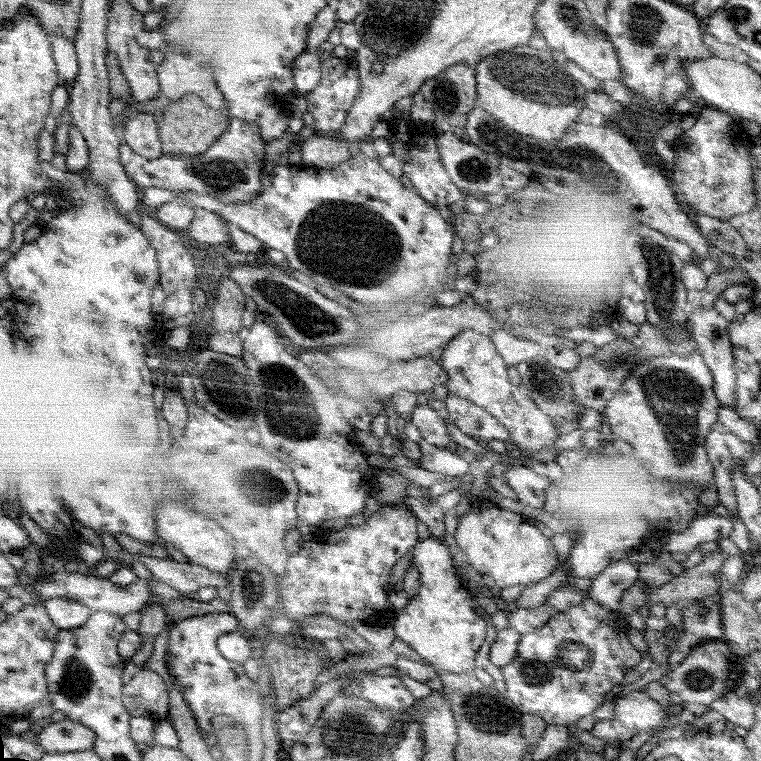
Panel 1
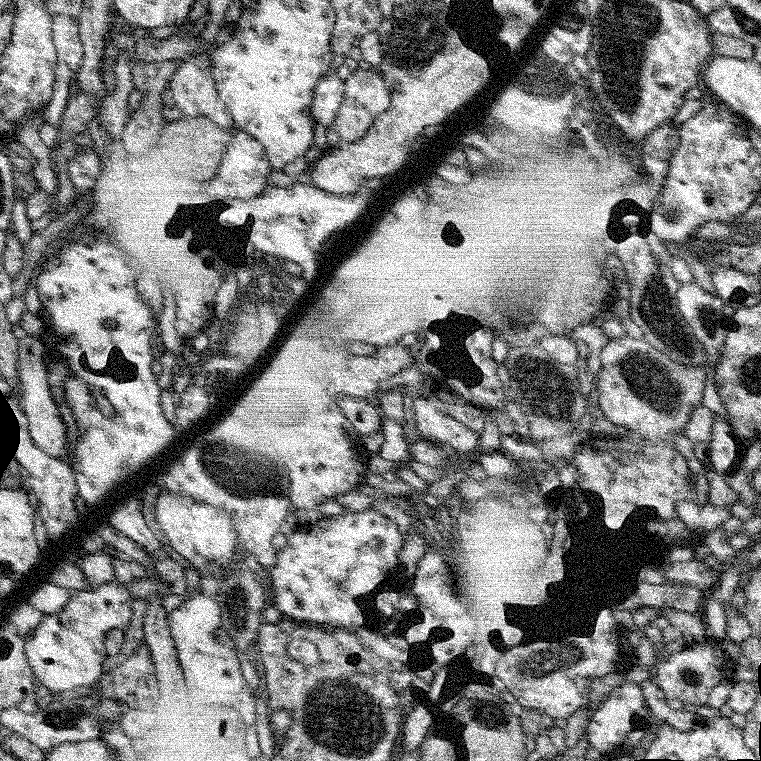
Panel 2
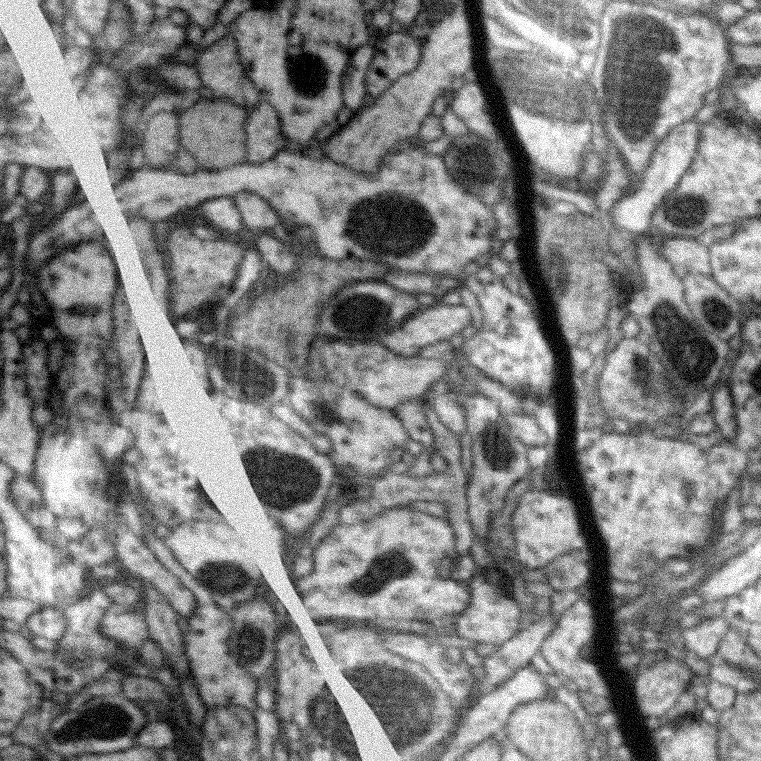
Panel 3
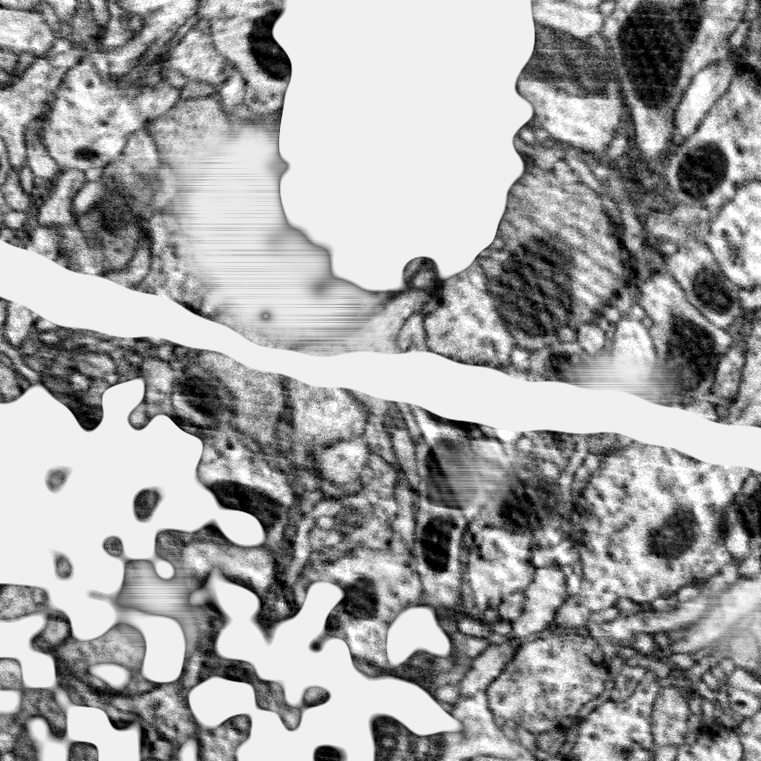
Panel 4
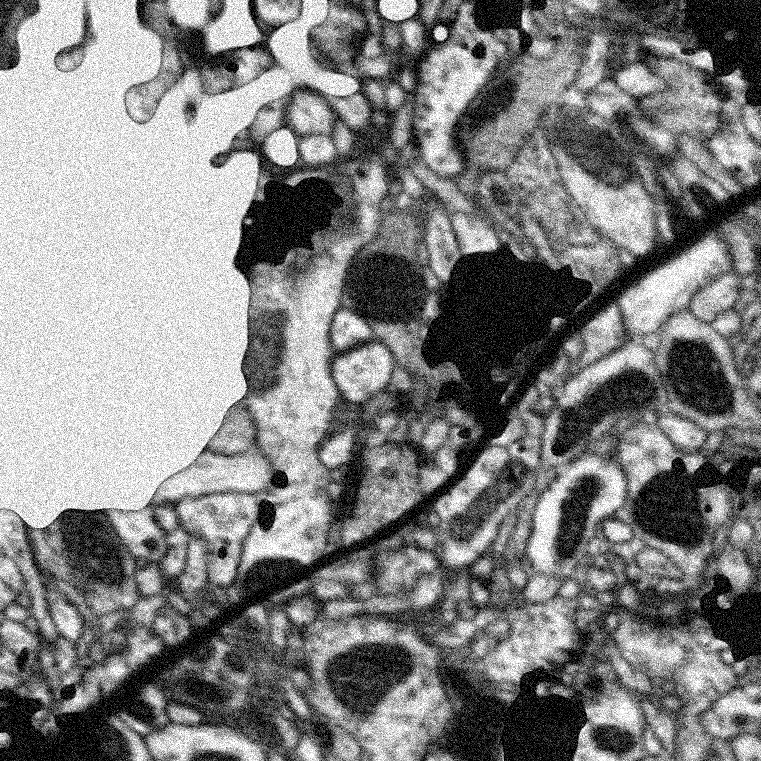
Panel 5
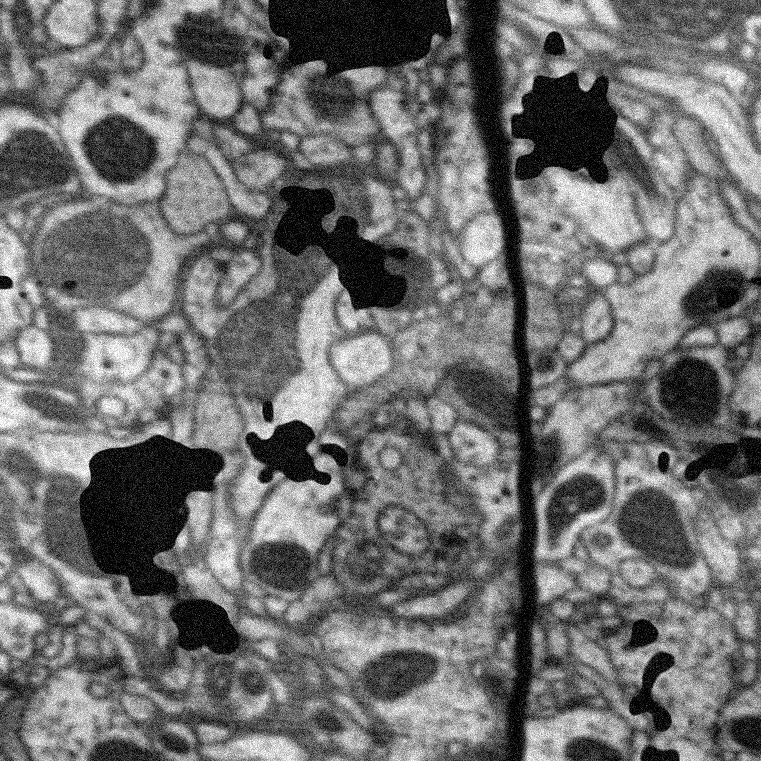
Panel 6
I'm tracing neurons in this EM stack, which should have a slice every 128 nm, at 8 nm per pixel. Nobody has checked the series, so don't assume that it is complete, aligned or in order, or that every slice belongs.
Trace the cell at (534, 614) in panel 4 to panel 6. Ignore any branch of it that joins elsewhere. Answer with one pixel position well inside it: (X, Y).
(582, 495)

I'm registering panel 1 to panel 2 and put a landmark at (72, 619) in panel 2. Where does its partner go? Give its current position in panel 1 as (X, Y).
(89, 635)

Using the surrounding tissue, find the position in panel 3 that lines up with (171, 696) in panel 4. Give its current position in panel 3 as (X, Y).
(175, 678)

